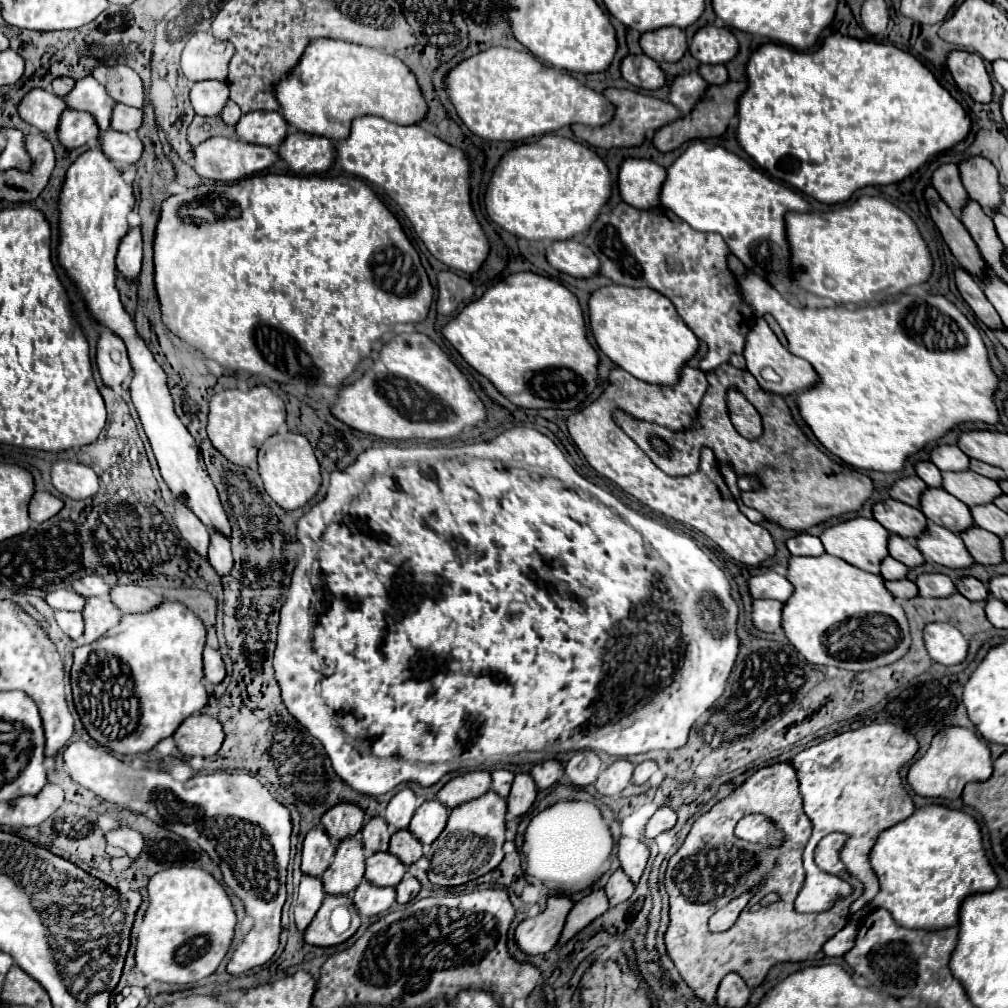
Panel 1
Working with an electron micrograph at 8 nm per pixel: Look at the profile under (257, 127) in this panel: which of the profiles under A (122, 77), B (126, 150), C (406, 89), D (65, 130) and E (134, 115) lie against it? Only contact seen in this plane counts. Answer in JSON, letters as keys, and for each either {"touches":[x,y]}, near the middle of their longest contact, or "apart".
{"A":"apart","B":"apart","C":{"touches":[284,119]},"D":"apart","E":"apart"}

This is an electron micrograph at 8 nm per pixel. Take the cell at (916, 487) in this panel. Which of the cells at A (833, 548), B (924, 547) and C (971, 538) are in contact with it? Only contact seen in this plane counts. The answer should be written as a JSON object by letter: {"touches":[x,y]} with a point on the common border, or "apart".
{"A":"apart","B":"apart","C":"apart"}

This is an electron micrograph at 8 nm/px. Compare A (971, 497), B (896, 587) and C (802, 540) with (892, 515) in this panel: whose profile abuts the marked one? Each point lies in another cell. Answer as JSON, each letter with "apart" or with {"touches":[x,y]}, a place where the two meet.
{"A":"apart","B":"apart","C":"apart"}

